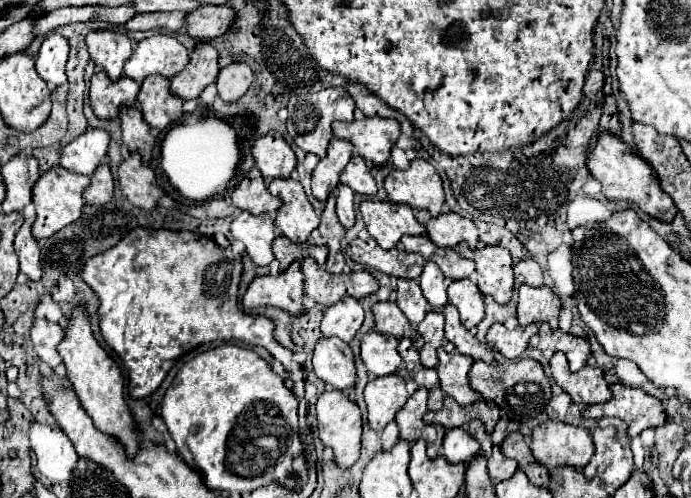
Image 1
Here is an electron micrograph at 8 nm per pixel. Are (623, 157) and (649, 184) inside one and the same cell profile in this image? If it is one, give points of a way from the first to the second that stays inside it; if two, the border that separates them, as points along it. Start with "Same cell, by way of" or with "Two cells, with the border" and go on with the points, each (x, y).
Same cell, by way of (634, 175)

